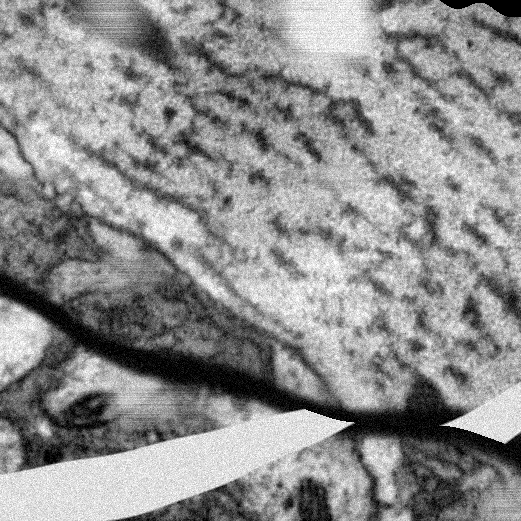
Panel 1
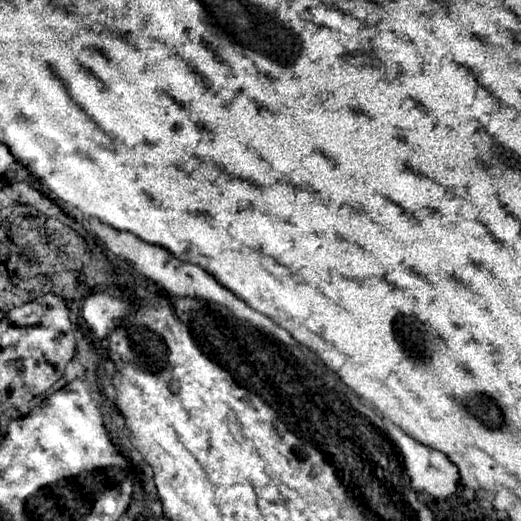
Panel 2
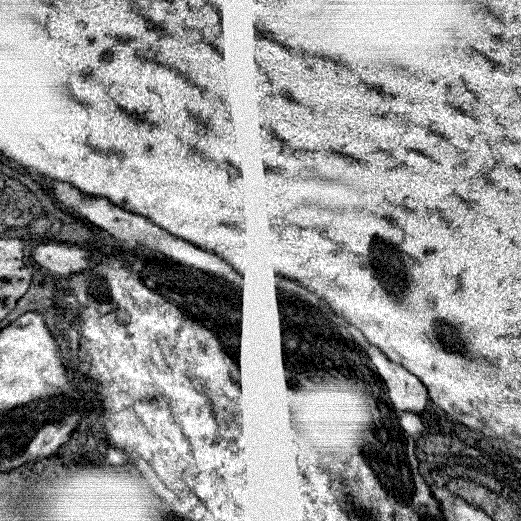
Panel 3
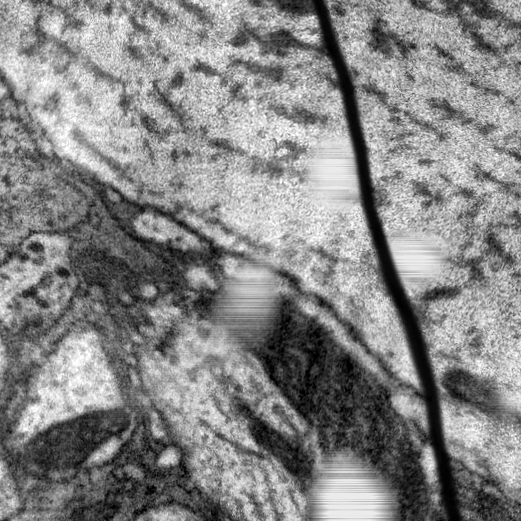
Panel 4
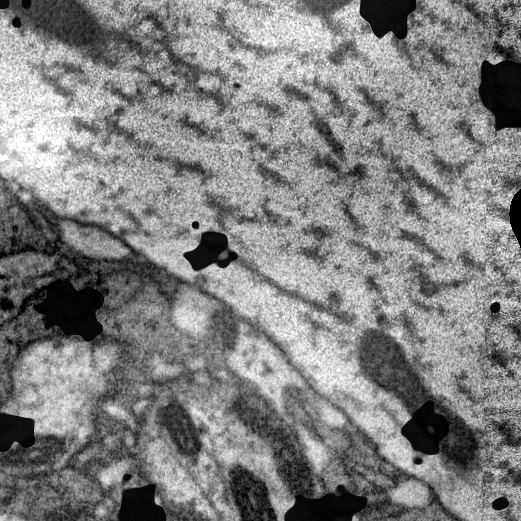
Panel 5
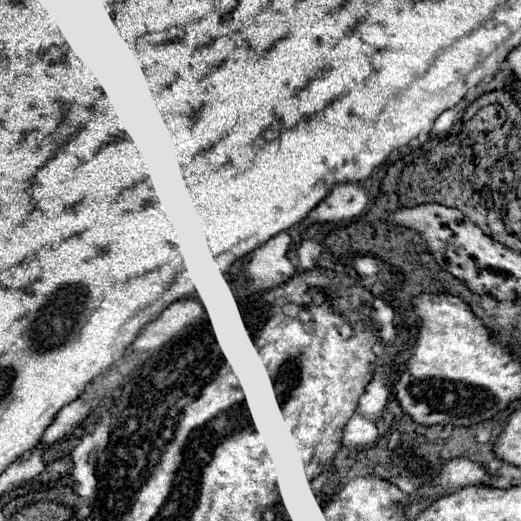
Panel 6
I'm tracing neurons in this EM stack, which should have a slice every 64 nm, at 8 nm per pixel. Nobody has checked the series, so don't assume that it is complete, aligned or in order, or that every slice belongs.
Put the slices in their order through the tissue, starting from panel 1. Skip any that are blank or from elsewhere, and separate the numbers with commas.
1, 5, 6, 4, 3, 2

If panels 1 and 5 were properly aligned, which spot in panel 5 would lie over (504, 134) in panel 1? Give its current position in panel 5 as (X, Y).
(456, 125)

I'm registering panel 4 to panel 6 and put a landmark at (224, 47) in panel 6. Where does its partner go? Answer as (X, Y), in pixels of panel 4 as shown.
(284, 65)

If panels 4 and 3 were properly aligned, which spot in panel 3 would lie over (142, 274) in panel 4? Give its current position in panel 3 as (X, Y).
(98, 259)

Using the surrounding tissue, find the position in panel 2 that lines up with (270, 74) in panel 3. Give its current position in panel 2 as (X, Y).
(320, 140)

